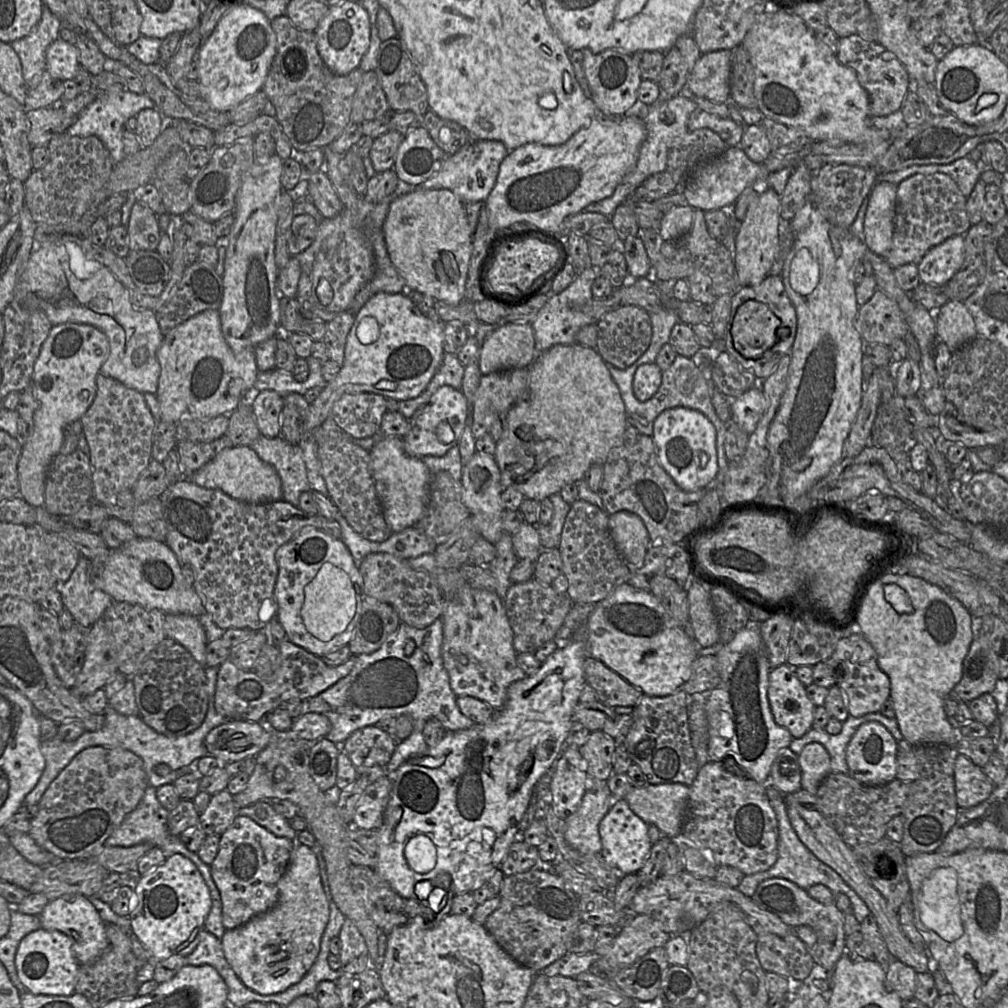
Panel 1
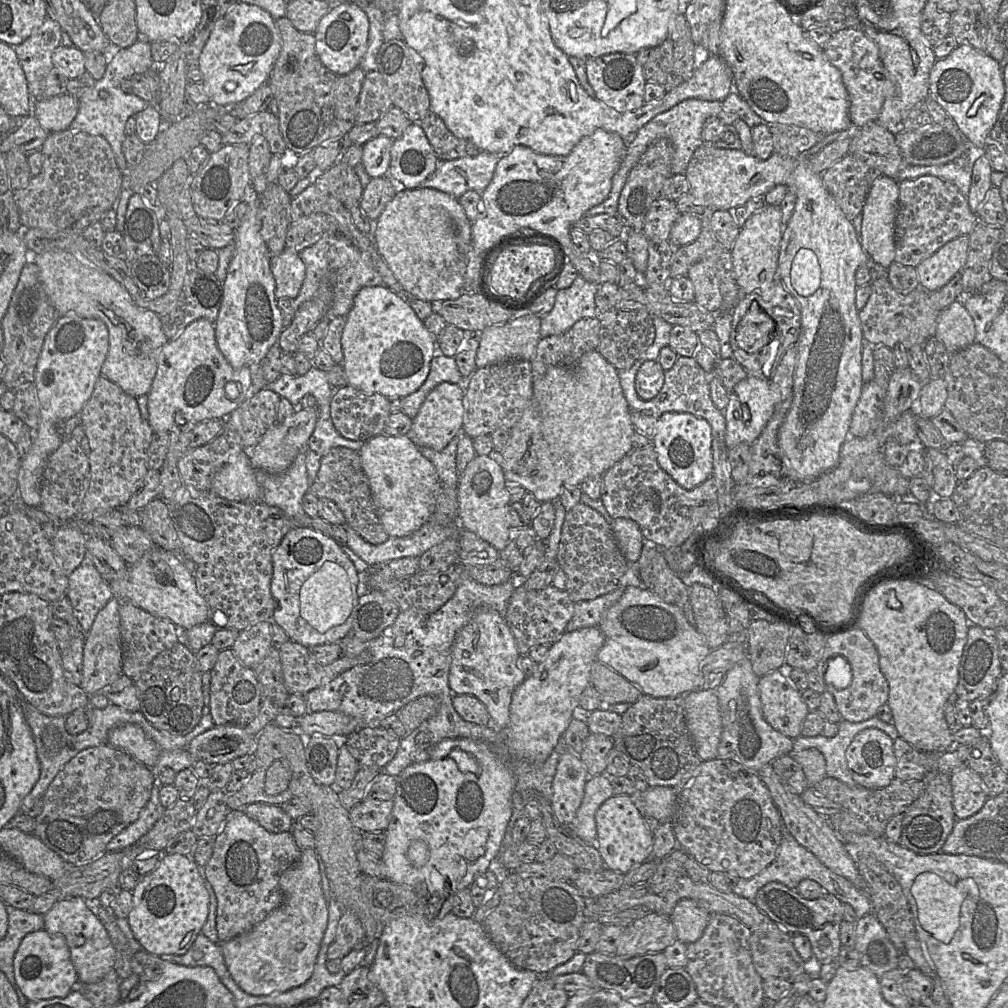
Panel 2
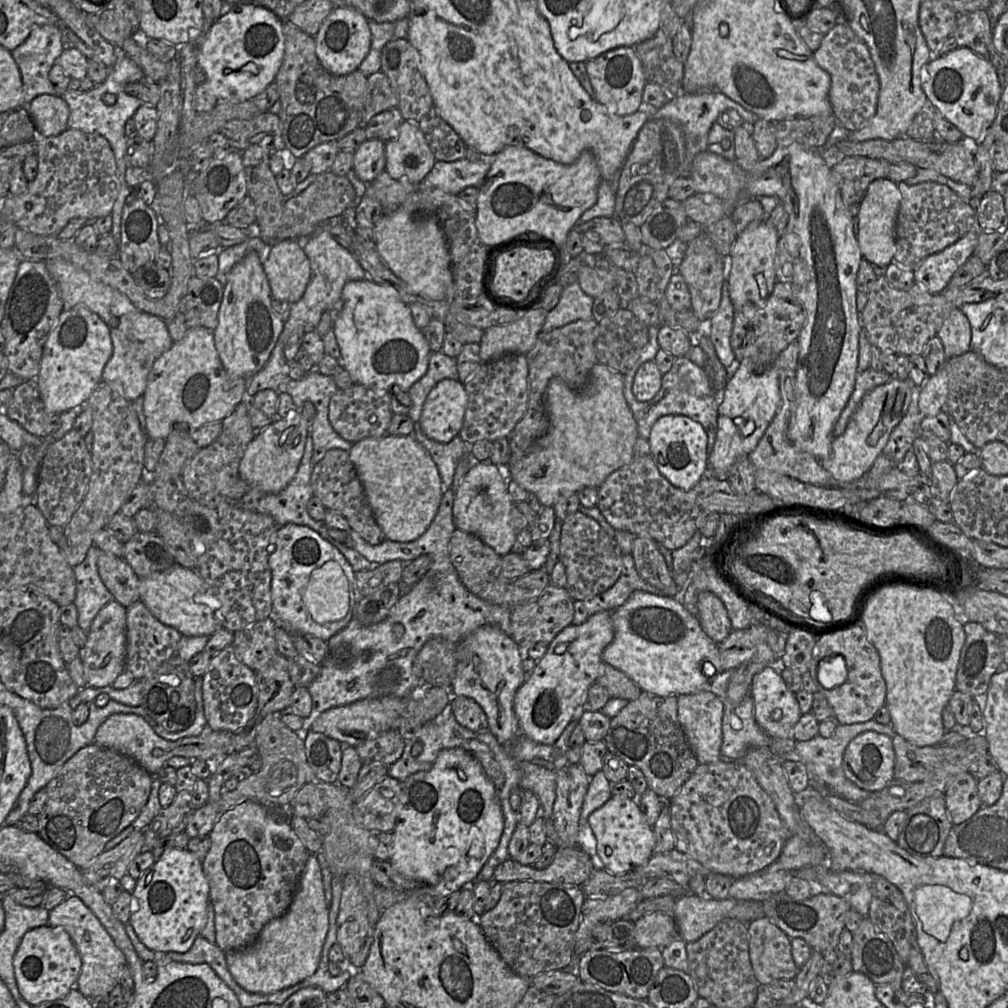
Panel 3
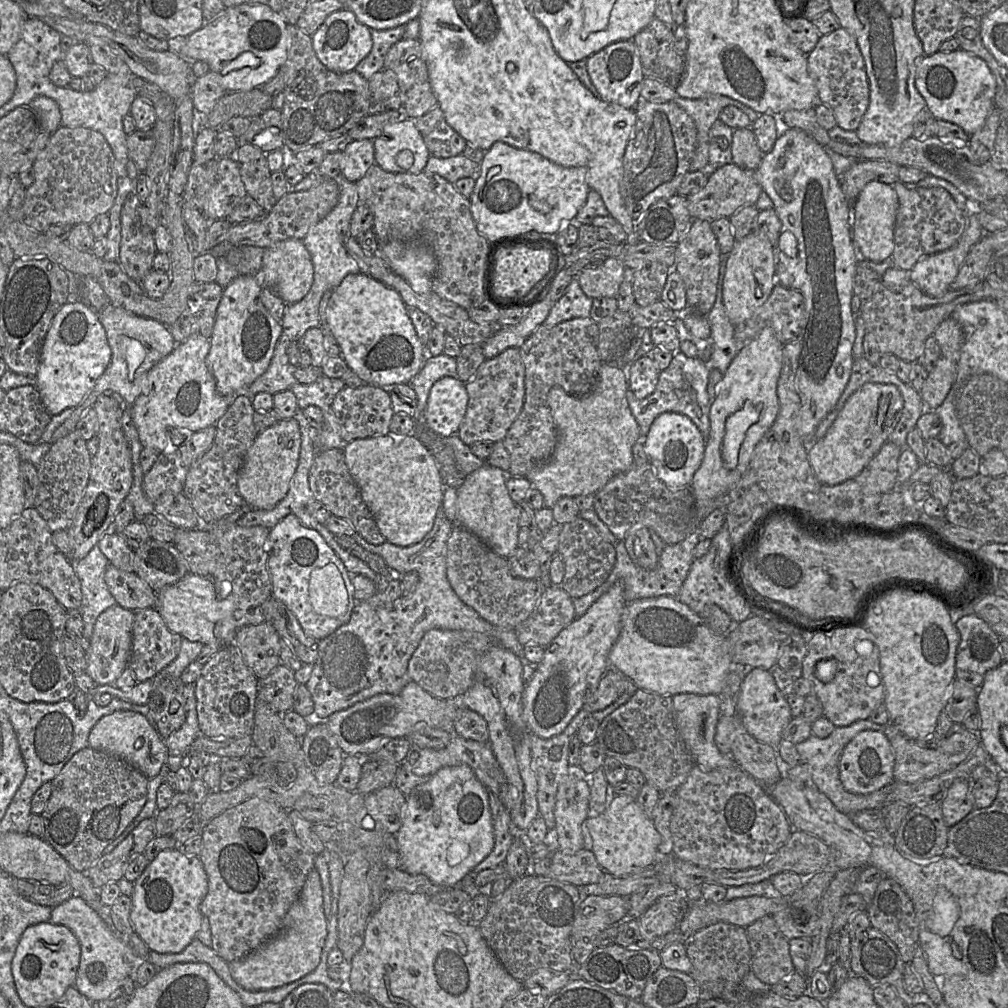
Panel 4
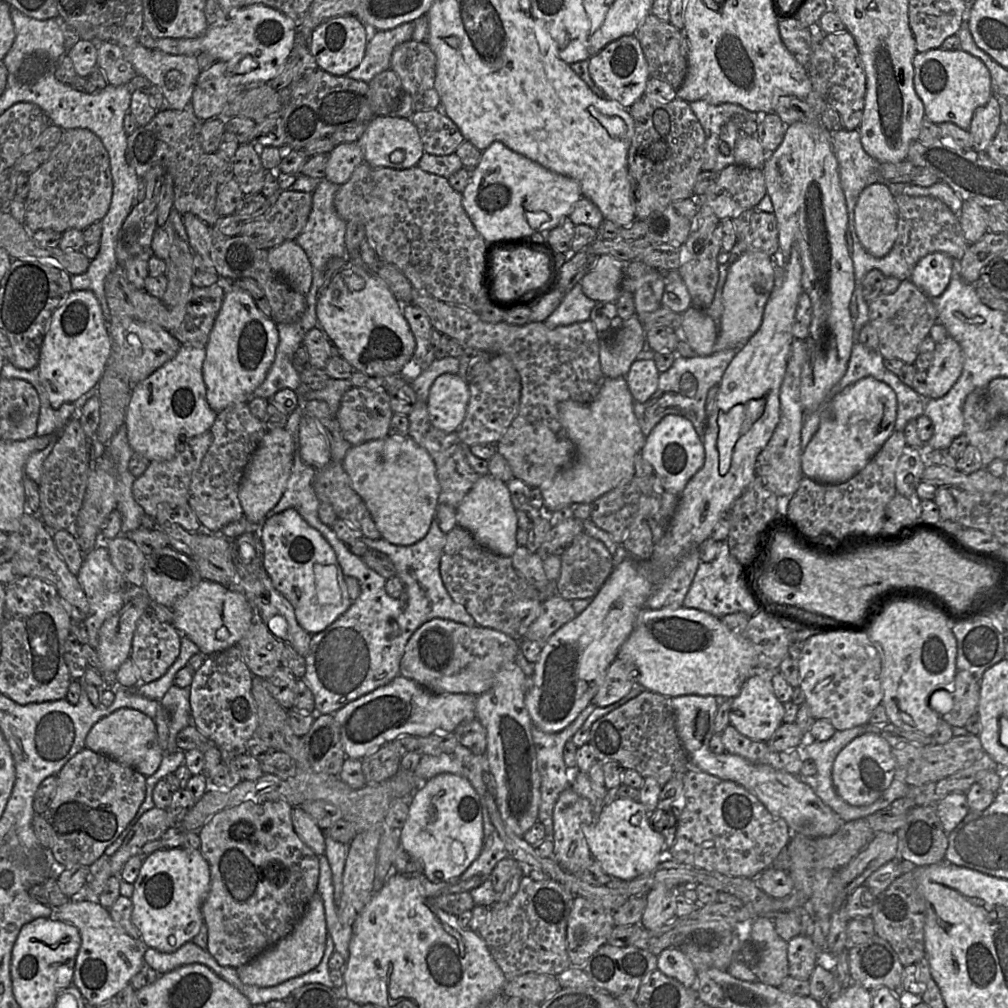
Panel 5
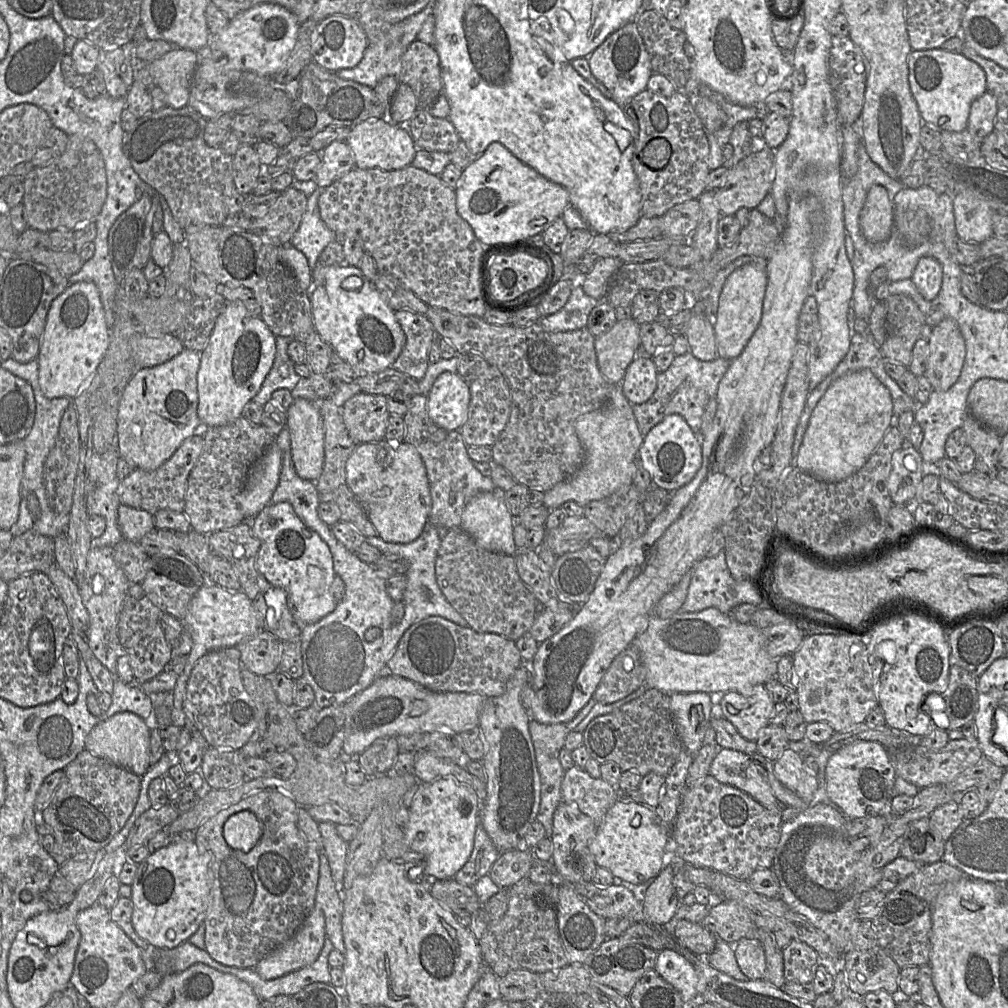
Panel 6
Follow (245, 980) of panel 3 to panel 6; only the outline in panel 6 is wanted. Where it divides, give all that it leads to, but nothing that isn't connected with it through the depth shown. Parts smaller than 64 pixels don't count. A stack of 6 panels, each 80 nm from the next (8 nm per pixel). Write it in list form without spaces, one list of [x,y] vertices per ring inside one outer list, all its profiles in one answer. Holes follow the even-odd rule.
[[[314,906],[295,935],[264,957],[254,968],[265,980],[273,980],[306,967],[318,958],[326,938],[325,917]]]

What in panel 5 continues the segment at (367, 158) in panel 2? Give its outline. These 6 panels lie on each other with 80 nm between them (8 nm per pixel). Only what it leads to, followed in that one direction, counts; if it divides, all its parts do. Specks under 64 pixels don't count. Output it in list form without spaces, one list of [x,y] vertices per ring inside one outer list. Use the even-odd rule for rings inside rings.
[[[357,142],[337,144],[328,153],[325,179],[342,185],[349,180],[356,167],[363,162],[363,152]]]

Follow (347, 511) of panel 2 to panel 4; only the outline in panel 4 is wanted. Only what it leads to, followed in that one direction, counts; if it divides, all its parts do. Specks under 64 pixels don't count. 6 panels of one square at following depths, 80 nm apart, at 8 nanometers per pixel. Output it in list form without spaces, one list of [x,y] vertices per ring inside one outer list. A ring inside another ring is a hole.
[[[333,448],[315,455],[309,472],[309,486],[314,498],[321,502],[331,515],[348,520],[368,543],[380,545],[386,541],[347,468],[343,450]]]

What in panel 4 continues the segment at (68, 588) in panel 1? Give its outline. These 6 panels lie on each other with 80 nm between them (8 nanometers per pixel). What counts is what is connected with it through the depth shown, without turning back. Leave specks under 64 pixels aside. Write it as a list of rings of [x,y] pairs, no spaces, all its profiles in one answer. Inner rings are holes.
[[[96,545],[84,558],[74,560],[71,564],[81,583],[82,601],[79,612],[83,620],[82,636],[89,641],[98,616],[116,604],[104,580],[110,563]]]

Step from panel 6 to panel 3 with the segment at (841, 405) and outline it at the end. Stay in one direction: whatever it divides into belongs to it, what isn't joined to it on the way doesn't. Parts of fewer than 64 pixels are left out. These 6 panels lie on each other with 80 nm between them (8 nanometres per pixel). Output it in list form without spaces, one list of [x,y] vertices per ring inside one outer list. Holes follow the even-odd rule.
[[[896,377],[867,393],[848,421],[845,431],[833,439],[831,453],[821,461],[822,466],[839,482],[860,479],[882,454],[890,434],[907,412],[911,395],[908,379],[900,380]]]

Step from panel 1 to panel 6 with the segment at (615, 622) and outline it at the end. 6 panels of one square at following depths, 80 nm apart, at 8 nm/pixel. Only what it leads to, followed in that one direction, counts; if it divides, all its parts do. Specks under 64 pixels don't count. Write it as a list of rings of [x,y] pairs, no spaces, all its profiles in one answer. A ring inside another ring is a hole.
[[[714,607],[698,612],[678,611],[665,619],[652,616],[647,627],[632,644],[637,648],[645,667],[645,683],[649,688],[656,688],[667,694],[722,691],[749,695],[754,686],[775,678],[777,672],[777,660],[768,654],[762,632],[752,623],[739,623],[729,614],[724,614]]]

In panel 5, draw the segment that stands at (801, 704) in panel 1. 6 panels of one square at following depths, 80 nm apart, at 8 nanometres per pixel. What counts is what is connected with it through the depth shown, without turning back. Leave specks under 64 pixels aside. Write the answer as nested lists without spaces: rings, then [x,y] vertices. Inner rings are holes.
[[[757,672],[748,677],[740,693],[731,699],[731,703],[730,724],[751,740],[767,742],[784,722],[783,704],[777,699],[766,673]]]

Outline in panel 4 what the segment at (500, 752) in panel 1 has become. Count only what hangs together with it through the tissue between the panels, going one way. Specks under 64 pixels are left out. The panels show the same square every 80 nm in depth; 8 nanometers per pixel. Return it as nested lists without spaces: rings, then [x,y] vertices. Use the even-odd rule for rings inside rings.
[[[615,582],[581,617],[575,618],[545,647],[543,657],[535,665],[534,674],[525,685],[522,697],[523,715],[531,733],[541,738],[556,736],[564,731],[582,709],[586,697],[597,688],[600,679],[610,668],[608,655],[621,633],[621,620],[626,605],[623,585]],[[443,767],[406,796],[402,825],[395,834],[400,869],[412,875],[423,874],[443,887],[458,887],[492,851],[493,831],[487,790],[471,767]]]

